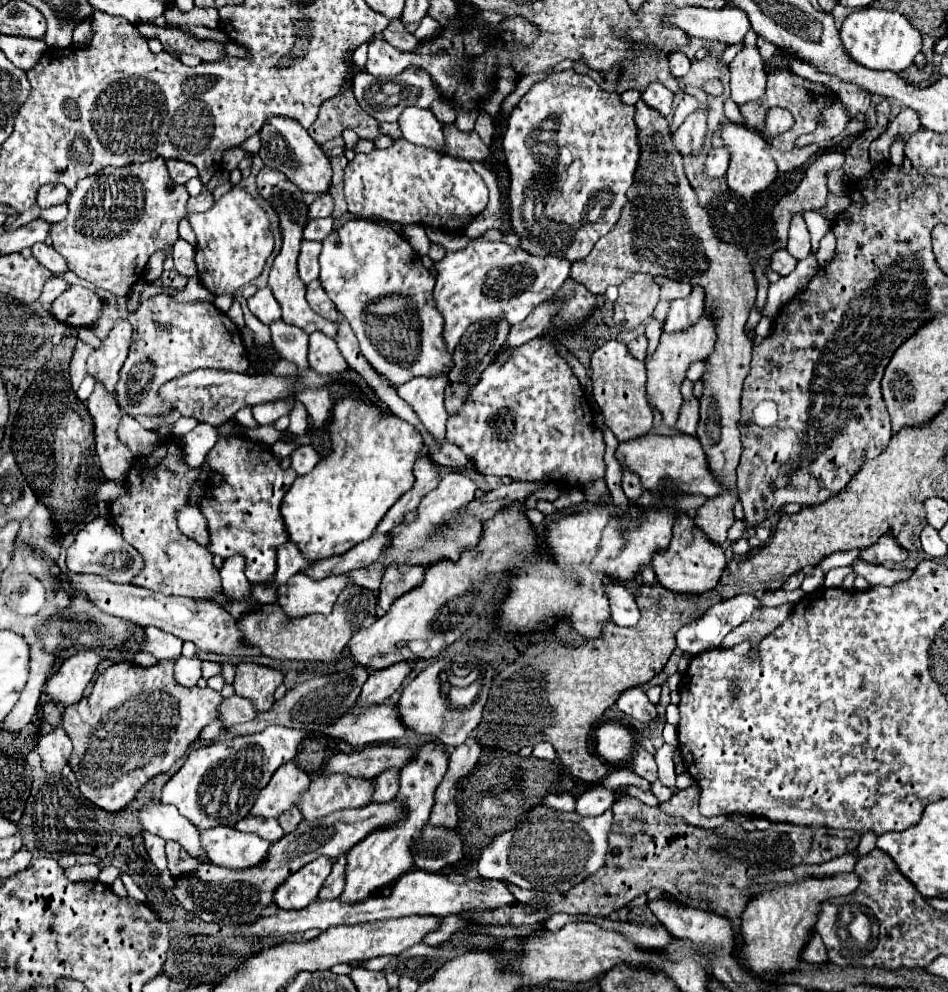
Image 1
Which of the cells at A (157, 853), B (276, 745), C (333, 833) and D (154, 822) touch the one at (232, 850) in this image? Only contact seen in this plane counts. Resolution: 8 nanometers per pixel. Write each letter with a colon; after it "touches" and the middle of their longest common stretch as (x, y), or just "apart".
A: apart
B: touches (217, 824)
C: touches (242, 868)
D: touches (201, 848)

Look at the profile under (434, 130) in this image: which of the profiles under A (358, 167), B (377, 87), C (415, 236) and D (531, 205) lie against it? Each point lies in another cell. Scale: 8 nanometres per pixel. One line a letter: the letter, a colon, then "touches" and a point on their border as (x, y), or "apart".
A: touches (421, 145)
B: touches (411, 106)
C: apart
D: apart

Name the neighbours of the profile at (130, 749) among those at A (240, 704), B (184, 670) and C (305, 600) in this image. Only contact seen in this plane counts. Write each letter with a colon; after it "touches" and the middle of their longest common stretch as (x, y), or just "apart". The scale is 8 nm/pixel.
A: touches (218, 708)
B: touches (178, 681)
C: apart

